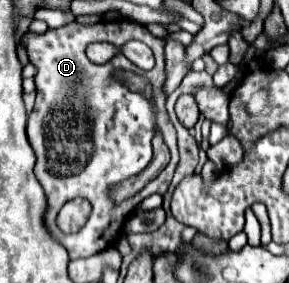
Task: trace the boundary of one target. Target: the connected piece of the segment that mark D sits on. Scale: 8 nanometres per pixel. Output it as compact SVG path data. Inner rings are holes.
M116 19L106 23L94 23L94 25L82 25L78 21L72 21L58 29L48 29L46 33L24 33L22 45L26 47L30 63L36 67L34 83L36 83L36 103L32 113L28 113L26 123L26 135L28 141L36 153L36 165L34 175L40 181L46 197L48 197L48 213L46 213L46 225L50 233L68 249L70 259L90 257L98 251L104 251L122 237L122 229L128 221L128 217L134 213L136 205L142 203L148 195L160 193L164 195L174 169L178 165L178 149L176 149L176 131L168 119L168 113L164 109L166 95L164 95L164 39L154 37L144 25L140 25L134 19ZM138 39L146 43L156 59L154 69L144 71L136 67L132 61L128 61L120 51L104 65L96 65L88 61L86 47L96 41L106 41L116 45L118 49ZM126 69L134 71L138 75L148 77L152 89L154 89L154 103L150 103L144 95L132 93L124 83L116 79L116 71ZM154 127L162 131L164 143L170 147L170 163L162 169L162 173L152 179L138 195L122 201L112 203L108 199L110 185L120 183L128 177L138 175L152 159L152 137ZM84 197L92 205L92 213L86 221L86 225L78 233L62 233L56 225L56 215L62 209L64 203Z

